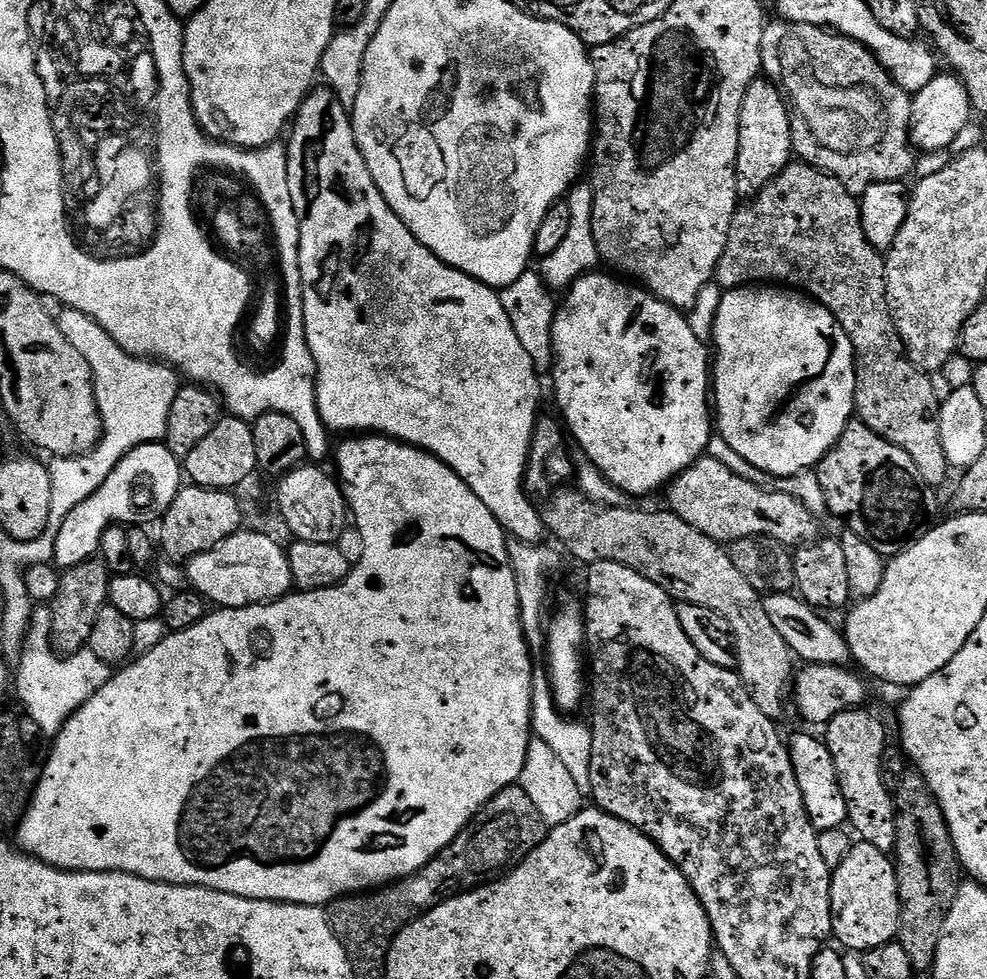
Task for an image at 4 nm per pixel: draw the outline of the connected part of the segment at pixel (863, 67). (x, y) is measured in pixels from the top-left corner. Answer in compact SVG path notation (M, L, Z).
M769 23L762 34L762 62L764 63L762 72L767 79L783 89L790 97L790 111L800 112L800 120L792 120L793 153L803 163L813 164L815 168L820 168L824 172L830 173L834 178L838 178L838 182L842 182L846 186L846 190L850 190L857 198L863 196L866 190L870 190L872 184L887 180L907 181L909 179L907 176L916 168L916 156L918 157L917 149L912 142L913 97L910 93L902 86L898 86L896 79L880 65L878 58L865 44L859 44L856 40L843 36L840 32L833 32L830 28L819 28L809 24L775 23Z

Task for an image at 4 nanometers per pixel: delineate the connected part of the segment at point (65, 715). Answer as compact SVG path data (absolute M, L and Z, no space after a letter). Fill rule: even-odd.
M48 606L37 607L32 613L32 624L28 627L18 667L24 675L23 707L48 738L55 738L72 713L90 702L90 698L94 698L94 694L98 694L114 674L109 664L102 662L93 652L85 650L72 656L61 656L57 652L52 644L52 610Z

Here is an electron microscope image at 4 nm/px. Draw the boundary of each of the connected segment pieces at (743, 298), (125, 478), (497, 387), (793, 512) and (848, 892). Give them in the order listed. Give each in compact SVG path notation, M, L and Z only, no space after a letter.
M784 286L729 288L718 308L714 345L714 424L718 435L768 478L815 469L854 416L856 355L846 330L821 304Z
M164 442L143 444L118 466L98 486L98 490L86 502L74 506L74 510L62 522L62 530L56 539L55 567L67 570L93 559L100 551L102 534L113 526L152 526L164 519L174 498L182 487L182 460L172 453Z
M327 86L313 87L312 91L296 111L290 135L286 140L288 150L288 177L290 178L290 198L294 202L294 210L300 219L300 273L304 283L304 337L308 343L316 363L316 408L320 411L320 420L329 433L340 434L383 434L401 444L411 444L414 448L422 448L438 457L446 466L450 466L482 498L482 506L494 514L494 518L504 527L505 533L512 540L521 540L536 546L545 539L546 529L544 517L539 507L535 508L533 497L526 491L526 473L528 471L528 455L532 449L532 435L536 429L536 421L540 412L540 380L530 354L526 354L526 346L522 346L518 334L514 330L514 322L510 322L510 314L506 314L506 306L502 306L500 292L487 288L482 282L462 274L457 268L443 264L426 246L414 238L412 231L394 214L394 210L382 198L370 170L366 166L366 158L362 158L362 150L358 150L358 142L354 138L352 117L349 109L332 93Z
M705 454L672 481L666 492L667 507L682 522L690 522L694 530L702 530L706 538L714 538L725 546L754 536L769 536L789 546L803 546L821 535L821 521L802 502L790 494L772 492L758 485L756 480L739 476L729 466Z
M853 843L846 862L832 873L832 915L835 943L852 954L869 952L899 937L900 891L896 865L889 853L878 850L878 846Z

